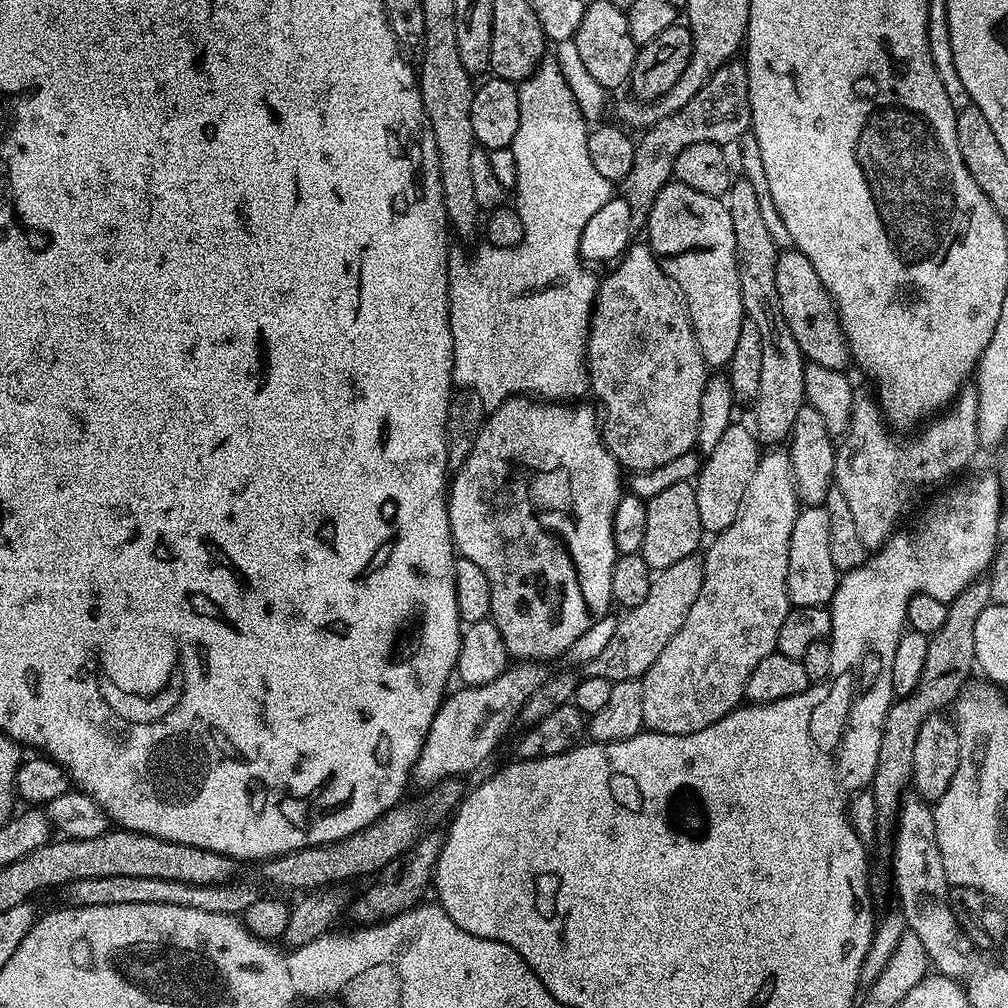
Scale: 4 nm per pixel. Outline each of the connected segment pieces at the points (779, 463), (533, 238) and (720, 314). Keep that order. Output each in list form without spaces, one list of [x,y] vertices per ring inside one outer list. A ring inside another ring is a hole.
[[[765,451],[754,470],[754,478],[750,478],[750,486],[746,486],[746,494],[742,494],[738,518],[730,522],[725,532],[715,533],[713,540],[716,541],[709,546],[708,553],[703,553],[702,590],[698,590],[698,598],[694,601],[694,606],[690,606],[690,614],[686,614],[682,630],[678,630],[678,634],[674,634],[674,638],[666,642],[666,650],[662,650],[658,658],[654,658],[654,666],[650,666],[650,670],[646,670],[640,680],[645,729],[667,736],[694,734],[698,730],[706,730],[706,726],[718,722],[735,708],[741,707],[745,699],[744,687],[750,674],[754,674],[754,666],[758,666],[762,658],[776,651],[778,630],[782,627],[782,621],[790,607],[790,530],[794,530],[794,522],[801,507],[800,498],[796,494],[796,483],[792,480],[792,463],[787,451]]]
[[[546,54],[540,59],[540,65],[531,76],[519,85],[518,110],[520,121],[518,122],[518,134],[514,134],[511,150],[514,154],[514,162],[518,162],[518,178],[514,195],[514,207],[516,213],[522,218],[524,237],[516,248],[494,248],[483,246],[469,258],[462,249],[453,247],[448,254],[448,317],[450,318],[450,334],[452,335],[452,349],[454,350],[454,362],[452,363],[452,379],[461,389],[468,389],[482,398],[488,410],[496,408],[502,402],[506,402],[511,396],[531,396],[545,402],[572,402],[583,392],[589,391],[588,365],[586,353],[588,351],[588,325],[592,323],[592,306],[596,302],[596,289],[598,276],[593,269],[580,258],[580,235],[582,226],[590,222],[590,214],[594,210],[602,210],[606,202],[614,194],[613,181],[602,178],[598,170],[590,163],[590,150],[588,149],[588,134],[590,124],[584,119],[578,103],[574,100],[566,79],[562,76],[562,70],[556,62],[555,55]]]
[[[669,182],[654,198],[654,206],[650,210],[646,225],[646,243],[659,258],[664,273],[680,289],[705,365],[709,369],[716,368],[712,370],[727,369],[730,358],[734,358],[742,322],[746,319],[742,306],[742,290],[738,286],[734,222],[730,222],[727,203],[719,196],[702,194],[702,190],[694,190],[679,182]]]

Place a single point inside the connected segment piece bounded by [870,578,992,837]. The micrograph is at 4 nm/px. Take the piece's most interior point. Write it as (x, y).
(950, 658)

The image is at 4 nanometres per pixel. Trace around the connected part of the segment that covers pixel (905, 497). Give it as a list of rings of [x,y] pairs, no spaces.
[[[975,387],[961,388],[947,411],[929,419],[923,428],[924,432],[917,436],[899,440],[888,433],[889,425],[882,419],[882,409],[873,397],[871,400],[868,396],[857,395],[852,401],[848,430],[836,444],[834,487],[842,490],[846,497],[858,526],[860,545],[866,550],[883,546],[899,525],[896,523],[904,507],[911,502],[912,495],[919,488],[936,484],[947,476],[955,477],[963,473],[963,468],[975,458],[976,451],[981,451],[982,445],[978,438],[978,394]]]

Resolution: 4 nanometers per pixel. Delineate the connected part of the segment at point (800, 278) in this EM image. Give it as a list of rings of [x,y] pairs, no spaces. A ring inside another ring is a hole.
[[[795,250],[781,251],[776,258],[774,283],[778,285],[778,303],[782,306],[786,326],[790,326],[790,334],[794,334],[794,342],[798,342],[805,361],[827,368],[847,369],[850,364],[848,339],[844,337],[832,295],[818,278],[810,258]]]

